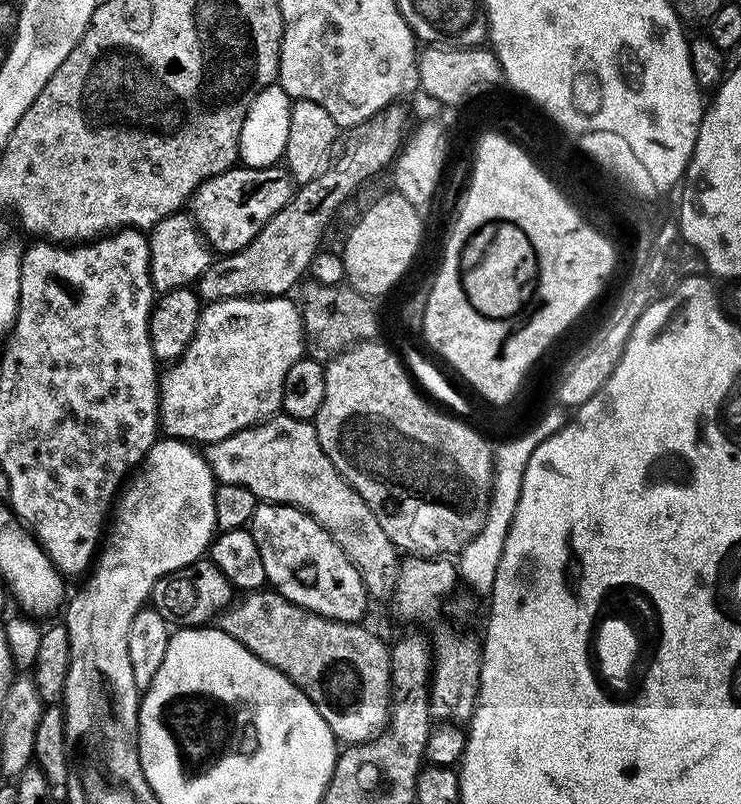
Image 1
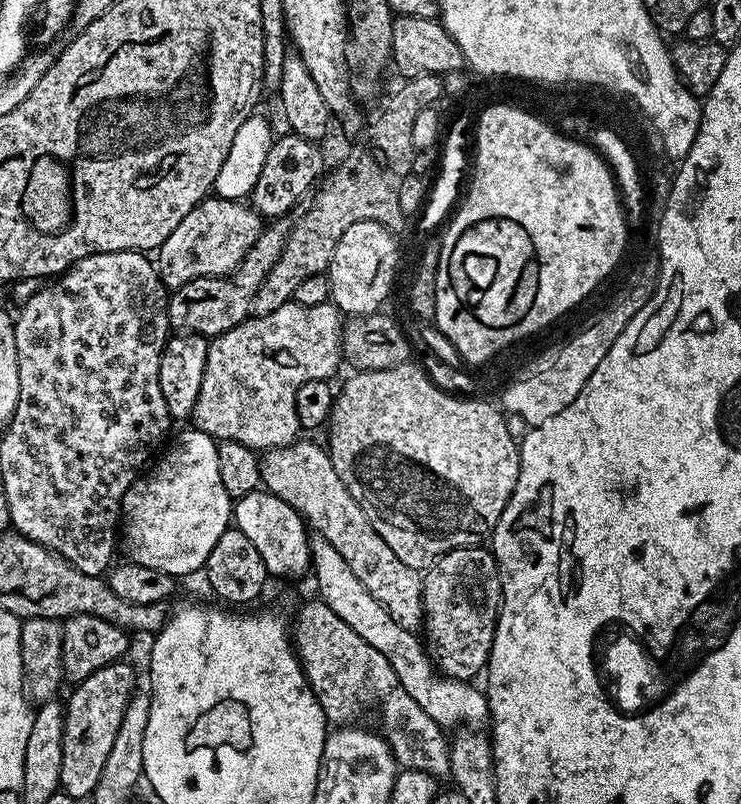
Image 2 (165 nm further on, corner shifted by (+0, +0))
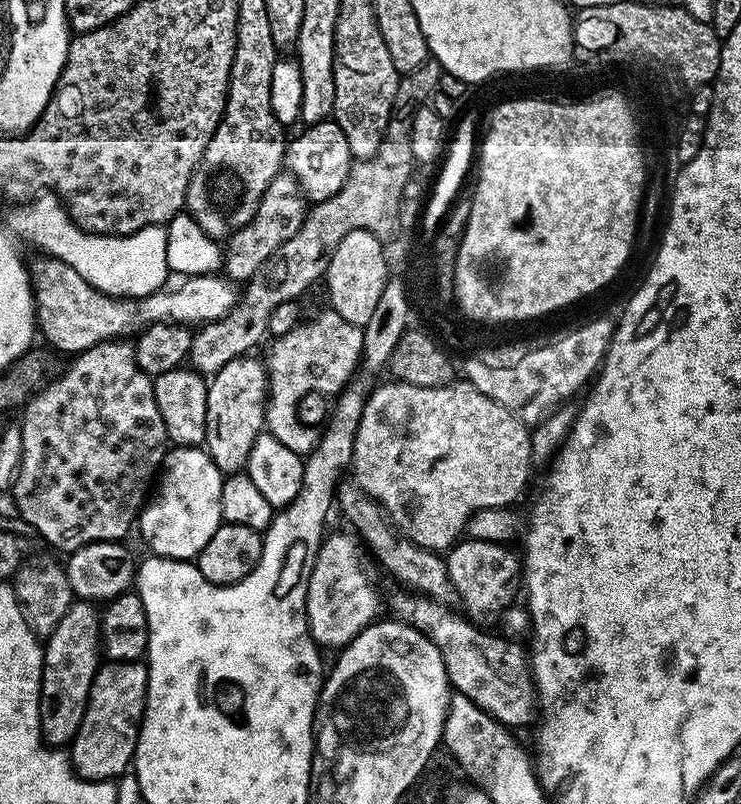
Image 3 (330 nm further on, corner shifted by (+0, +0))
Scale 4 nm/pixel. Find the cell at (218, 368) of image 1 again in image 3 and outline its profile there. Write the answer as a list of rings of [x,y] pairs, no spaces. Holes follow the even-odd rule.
[[[326,308],[313,320],[305,319],[289,333],[271,341],[272,350],[266,356],[268,370],[268,399],[265,403],[265,429],[278,442],[305,457],[313,451],[319,440],[319,429],[306,426],[298,418],[298,402],[311,392],[339,394],[348,381],[357,375],[362,361],[361,325],[347,322],[331,308]]]

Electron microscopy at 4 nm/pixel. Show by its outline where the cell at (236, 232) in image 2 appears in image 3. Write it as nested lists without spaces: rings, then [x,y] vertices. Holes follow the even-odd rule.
[[[281,171],[273,178],[262,202],[258,206],[256,216],[234,236],[228,237],[223,245],[223,275],[233,282],[247,282],[257,275],[256,272],[265,267],[275,256],[284,240],[294,238],[308,213],[309,201],[291,172]]]

